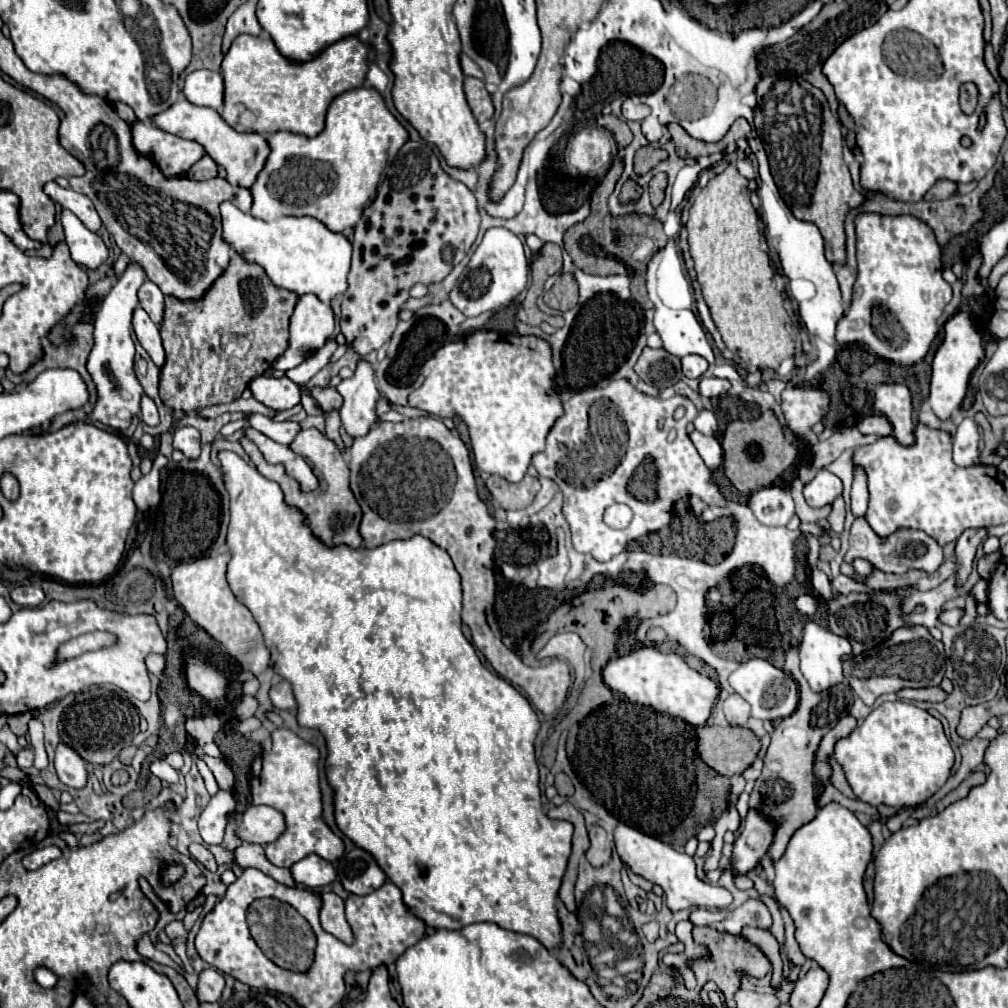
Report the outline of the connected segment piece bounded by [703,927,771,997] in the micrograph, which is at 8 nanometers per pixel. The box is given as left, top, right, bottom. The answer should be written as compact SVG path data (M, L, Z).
M703 927L703 943L709 945L709 949L713 953L713 963L709 967L709 981L715 981L719 985L719 989L725 993L725 997L731 997L739 991L743 975L751 975L755 979L761 979L771 971L771 963L763 955L763 951L759 947L751 945L749 941L745 941L743 937L735 937L729 933L715 931L711 927Z

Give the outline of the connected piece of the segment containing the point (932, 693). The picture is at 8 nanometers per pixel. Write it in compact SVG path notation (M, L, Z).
M927 687L927 689L901 689L897 693L901 699L907 701L931 701L931 703L939 703L945 701L947 693L941 687Z

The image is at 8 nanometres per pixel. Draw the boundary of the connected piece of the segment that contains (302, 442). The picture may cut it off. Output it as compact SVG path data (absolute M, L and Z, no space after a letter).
M301 429L297 433L297 437L293 439L293 443L289 443L291 451L301 455L305 459L305 463L311 467L311 471L315 473L315 477L319 479L319 487L315 491L309 491L309 493L303 493L299 489L299 483L285 473L283 465L267 463L265 457L261 455L259 447L253 441L249 441L245 435L241 437L241 445L247 451L247 455L251 457L251 461L255 463L255 467L267 479L273 479L283 487L287 503L299 507L307 515L307 521L309 521L311 529L315 531L315 535L319 539L323 539L323 543L327 543L327 545L347 543L349 547L355 547L355 549L363 545L363 537L359 535L361 507L359 507L353 491L349 489L349 467L347 467L347 463L343 459L343 453L339 451L339 447L331 439L327 439L319 429Z

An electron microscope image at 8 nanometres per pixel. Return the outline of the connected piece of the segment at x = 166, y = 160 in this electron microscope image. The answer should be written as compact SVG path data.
M143 121L133 125L133 143L143 155L151 155L167 177L185 175L207 155L199 143L179 139L177 135L167 135L165 131L159 131Z

